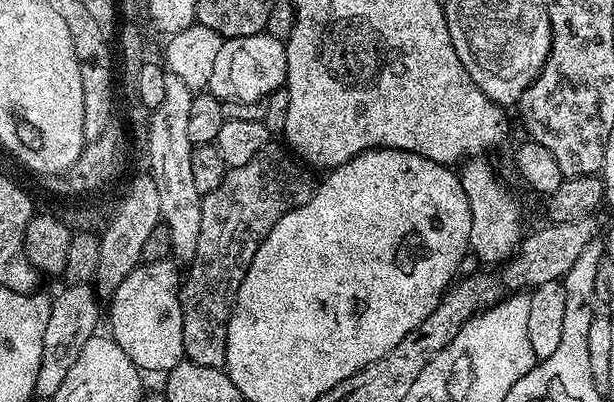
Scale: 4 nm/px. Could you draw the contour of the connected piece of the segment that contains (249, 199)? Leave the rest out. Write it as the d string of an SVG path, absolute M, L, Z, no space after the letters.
M268 145L253 161L230 168L221 185L203 196L195 259L186 268L179 289L181 351L188 363L226 368L231 311L257 249L285 213L313 197L317 183L311 180L312 172L290 150L280 147Z

